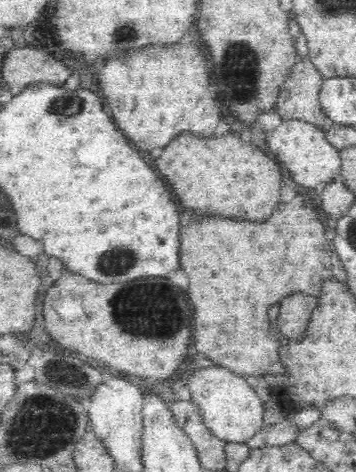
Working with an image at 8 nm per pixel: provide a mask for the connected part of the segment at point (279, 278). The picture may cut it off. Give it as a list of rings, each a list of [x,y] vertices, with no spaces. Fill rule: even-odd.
[[[304,191],[290,203],[279,203],[277,211],[263,223],[193,215],[193,221],[181,229],[181,265],[191,279],[189,297],[195,307],[192,335],[195,351],[200,355],[240,376],[285,373],[279,355],[286,343],[279,332],[271,328],[267,313],[273,303],[291,293],[305,293],[316,298],[321,293],[323,277],[305,263],[307,255],[313,255],[305,251],[325,251],[325,247],[333,245],[327,245],[325,227],[319,219],[315,201],[314,194]]]

